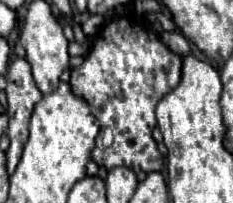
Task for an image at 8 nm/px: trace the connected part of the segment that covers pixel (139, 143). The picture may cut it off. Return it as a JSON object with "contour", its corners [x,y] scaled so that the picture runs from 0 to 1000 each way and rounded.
{"contour":[[[618,84],[609,103],[502,89],[433,148],[373,296],[305,355],[313,453],[391,512],[433,621],[391,768],[416,818],[451,818],[459,837],[545,818],[588,857],[597,897],[639,847],[700,837],[700,768],[652,670],[674,621],[665,522],[777,404],[777,325],[781,281],[691,207]]]}

